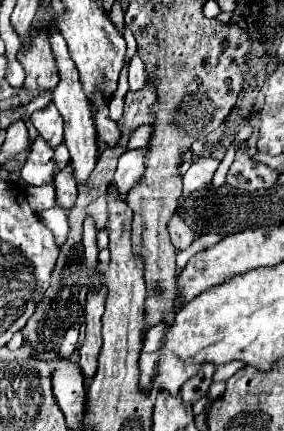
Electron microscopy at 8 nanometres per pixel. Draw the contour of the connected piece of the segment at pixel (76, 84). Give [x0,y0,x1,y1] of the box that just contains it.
[49,32,97,182]

